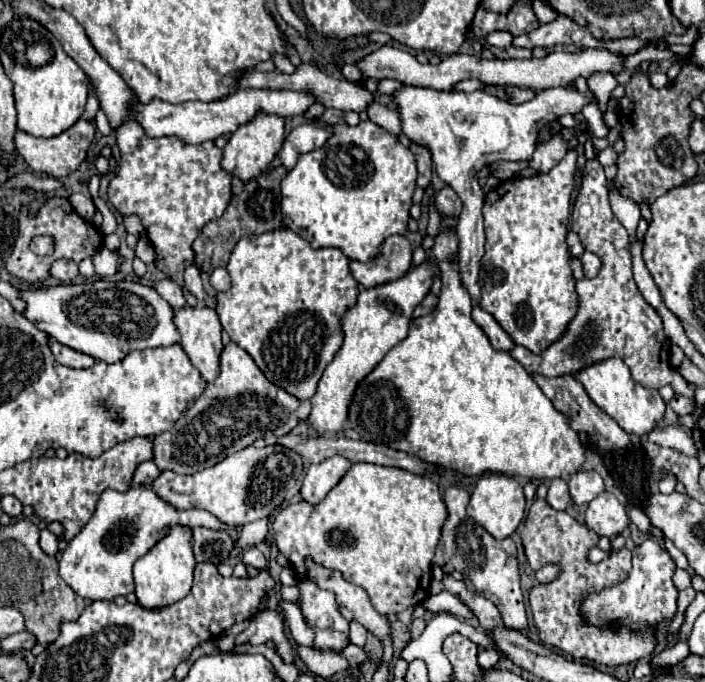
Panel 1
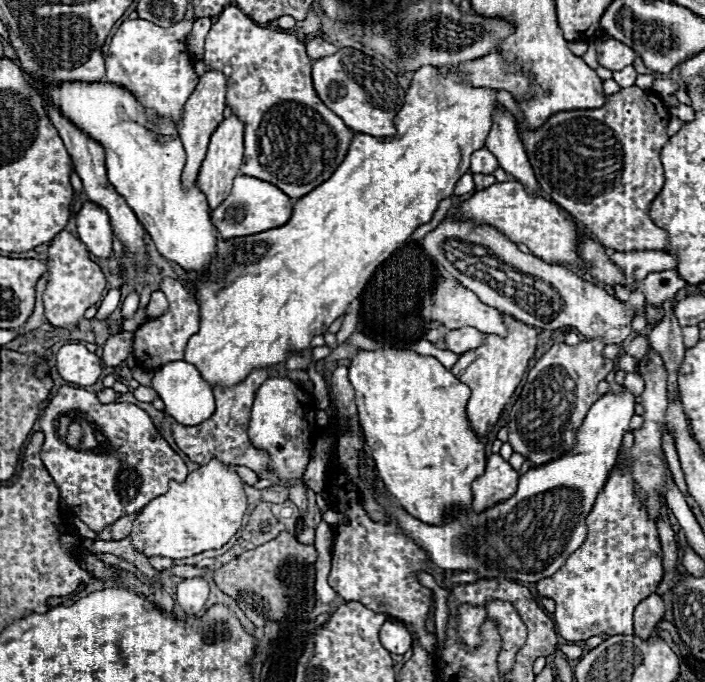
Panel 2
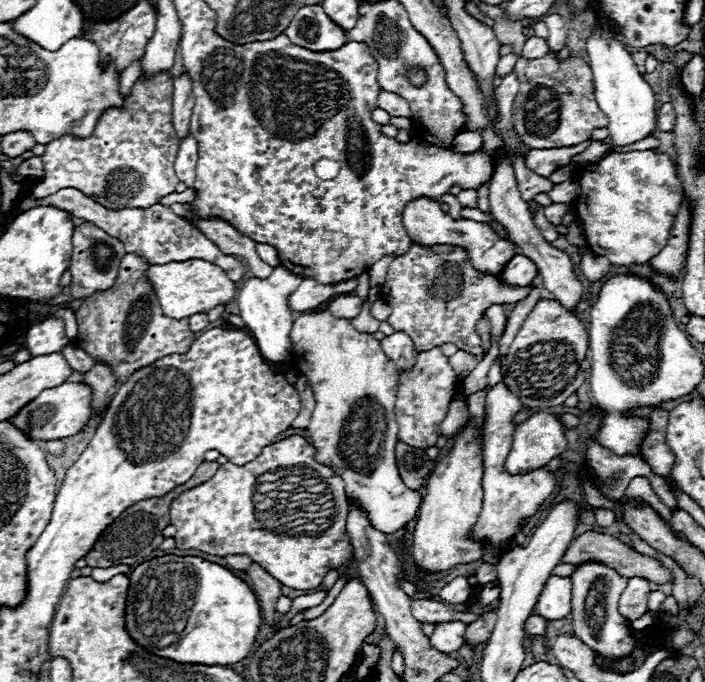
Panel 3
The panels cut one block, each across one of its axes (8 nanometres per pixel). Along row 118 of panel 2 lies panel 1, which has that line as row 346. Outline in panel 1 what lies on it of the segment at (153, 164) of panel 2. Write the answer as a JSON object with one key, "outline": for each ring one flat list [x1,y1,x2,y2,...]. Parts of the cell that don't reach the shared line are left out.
{"outline":[[94,280,86,284,60,284,46,290,26,290,22,298,28,304,24,316,48,332,52,340,108,364,120,362,134,350,180,342,172,322,172,306,154,288,138,282]]}

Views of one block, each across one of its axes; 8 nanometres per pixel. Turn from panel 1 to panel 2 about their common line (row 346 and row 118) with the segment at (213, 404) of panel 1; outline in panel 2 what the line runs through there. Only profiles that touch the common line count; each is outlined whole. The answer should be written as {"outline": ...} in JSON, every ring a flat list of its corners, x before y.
{"outline":[[236,114,224,118,220,122,220,126,216,128,216,132,212,134,212,138,210,138,208,154,206,154,206,158,202,162,202,168,200,168,200,174,198,174,198,186,206,194,210,210,218,208,220,202,224,200,224,196,228,196,228,192,232,190,232,180,238,176,238,170,244,162,242,138,244,138,244,122]]}

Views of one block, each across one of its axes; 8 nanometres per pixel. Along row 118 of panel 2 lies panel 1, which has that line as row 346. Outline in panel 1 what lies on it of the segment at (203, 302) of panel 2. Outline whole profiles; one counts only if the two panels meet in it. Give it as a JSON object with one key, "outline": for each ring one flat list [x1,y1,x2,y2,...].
{"outline":[[446,218,442,222,442,232,436,236,432,250,442,270,438,306,430,314,412,320,408,336,396,344,364,380,360,380,350,400,346,422,364,442,376,442,392,450,414,454,430,464,464,476,490,470,526,480,570,478,584,462,584,446,578,434,568,426,568,418,552,406,532,376,508,352,494,350,482,328,474,324,470,316,472,300,458,276,458,238,454,226,456,218]]}

